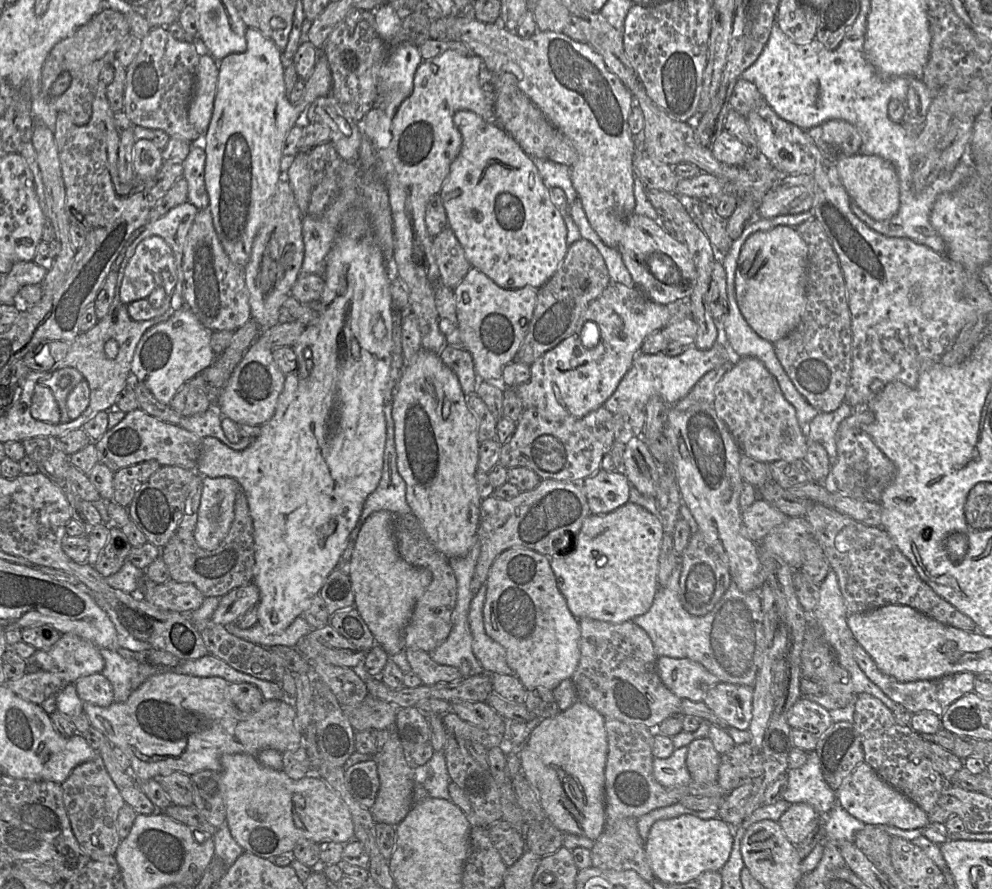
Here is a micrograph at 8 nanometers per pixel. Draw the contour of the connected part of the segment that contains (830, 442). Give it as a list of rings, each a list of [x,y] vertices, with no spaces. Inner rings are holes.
[[[846,401],[834,411],[821,412],[810,422],[809,441],[820,443],[826,450],[832,466],[837,458],[836,432],[839,424],[852,414],[853,407]]]

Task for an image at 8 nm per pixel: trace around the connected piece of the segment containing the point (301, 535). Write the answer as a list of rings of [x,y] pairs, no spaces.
[[[353,206],[343,215],[335,242],[327,256],[326,269],[323,275],[325,288],[321,301],[325,310],[316,322],[306,326],[299,339],[293,345],[297,358],[297,368],[286,375],[284,388],[279,396],[273,417],[263,424],[259,436],[242,451],[236,451],[214,437],[202,438],[201,455],[197,472],[203,477],[231,477],[237,480],[248,501],[254,528],[254,579],[260,593],[257,603],[258,624],[266,634],[283,632],[308,607],[309,601],[319,594],[327,577],[337,568],[347,546],[350,533],[355,528],[367,497],[377,488],[383,468],[386,442],[386,419],[384,412],[384,391],[390,373],[393,351],[393,310],[391,296],[391,280],[385,266],[384,257],[378,246],[368,214],[365,210]]]

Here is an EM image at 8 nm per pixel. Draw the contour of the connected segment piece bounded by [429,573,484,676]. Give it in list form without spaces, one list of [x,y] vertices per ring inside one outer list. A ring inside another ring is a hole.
[[[474,573],[472,574],[472,577],[470,579],[468,589],[466,589],[466,579],[465,579],[465,601],[466,602],[464,602],[464,609],[463,609],[464,616],[460,618],[460,615],[461,615],[459,610],[460,598],[457,598],[456,606],[453,612],[453,627],[448,638],[440,646],[438,646],[437,648],[429,652],[430,657],[437,664],[452,666],[458,669],[461,667],[463,660],[467,660],[470,663],[469,676],[478,675],[484,672],[484,669],[482,668],[481,664],[477,660],[472,650],[473,638],[472,638],[472,633],[468,622],[469,607],[474,597],[474,593],[471,590],[471,583],[472,583],[473,577],[474,577]]]

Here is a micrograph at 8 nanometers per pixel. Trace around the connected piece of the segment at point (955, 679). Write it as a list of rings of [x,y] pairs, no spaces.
[[[856,643],[853,647],[853,656],[864,674],[876,684],[886,696],[897,704],[901,704],[911,713],[915,714],[921,711],[930,711],[941,717],[946,710],[964,695],[973,692],[975,675],[969,672],[960,672],[950,674],[935,680],[919,680],[913,682],[900,682],[894,677],[883,673],[870,655]]]

